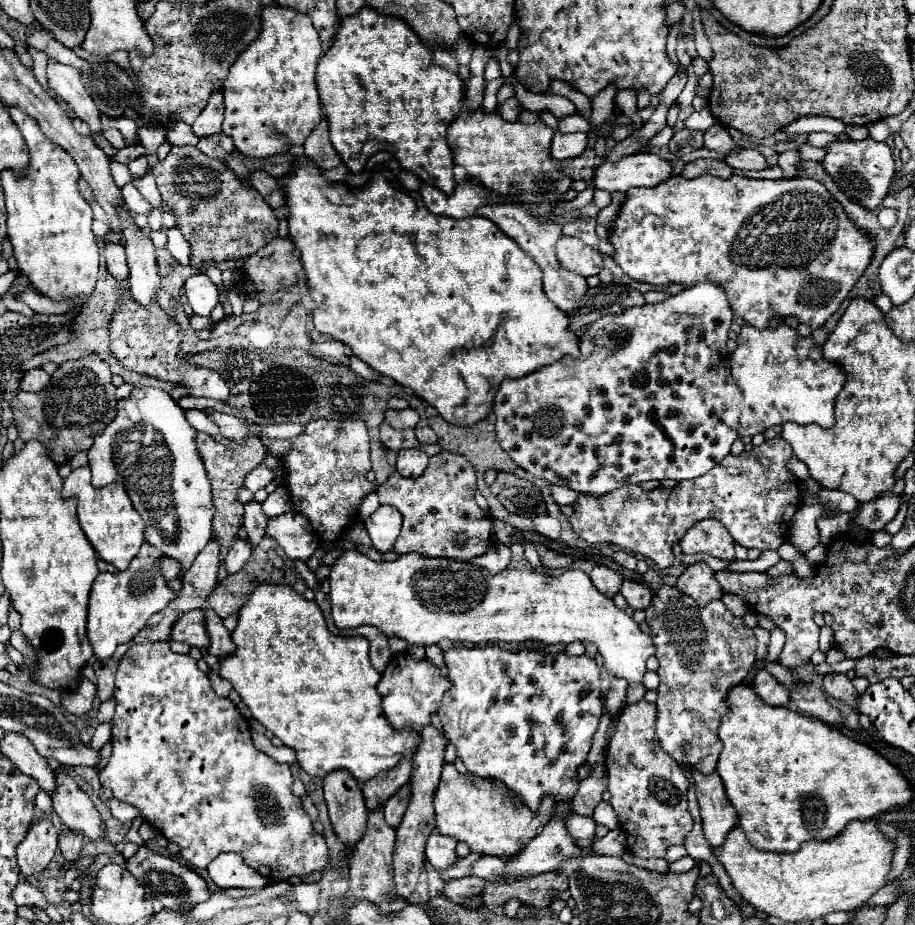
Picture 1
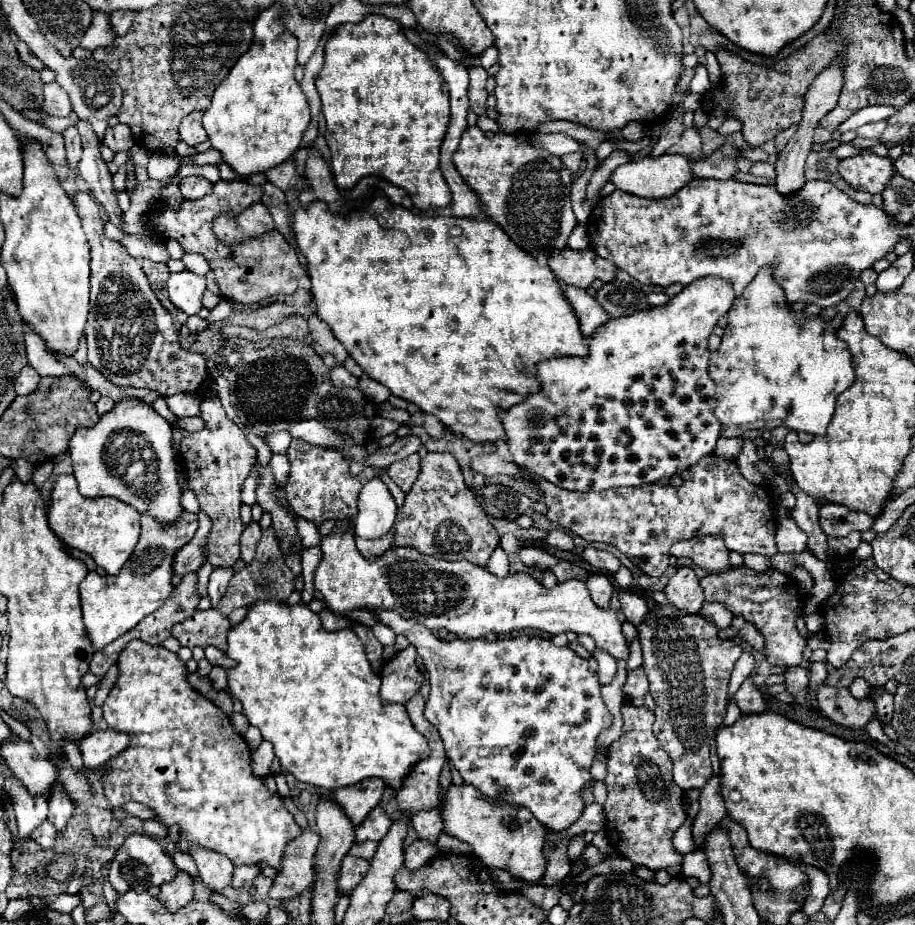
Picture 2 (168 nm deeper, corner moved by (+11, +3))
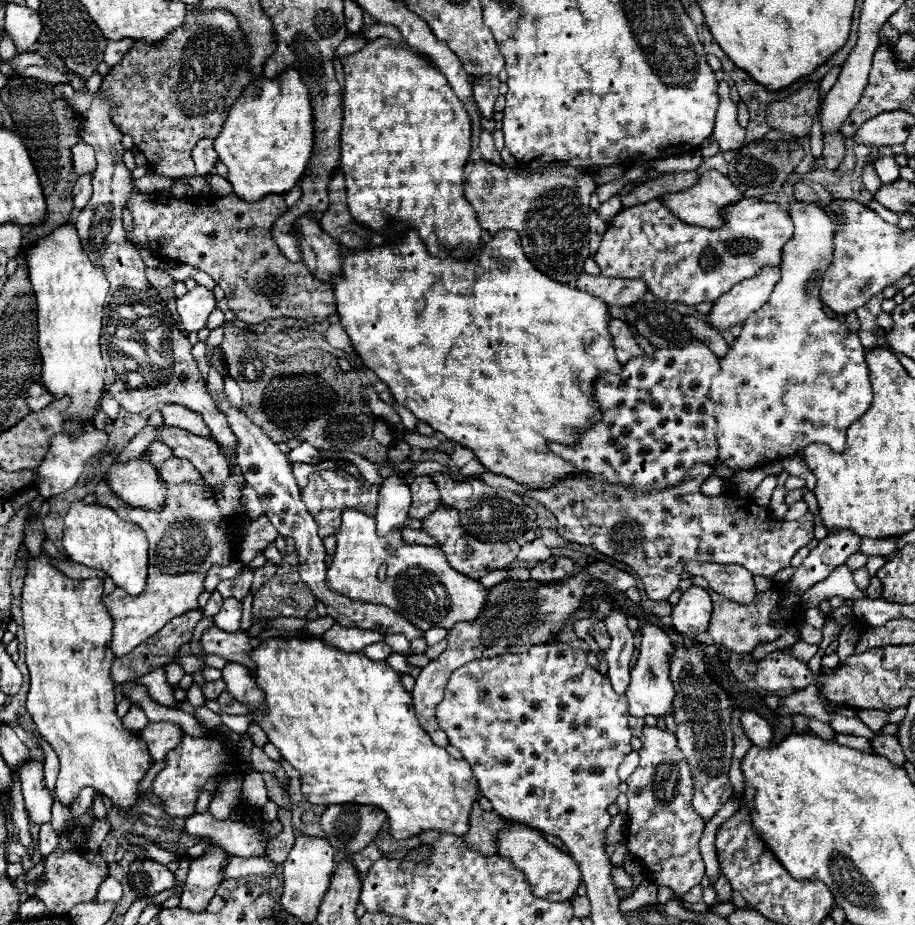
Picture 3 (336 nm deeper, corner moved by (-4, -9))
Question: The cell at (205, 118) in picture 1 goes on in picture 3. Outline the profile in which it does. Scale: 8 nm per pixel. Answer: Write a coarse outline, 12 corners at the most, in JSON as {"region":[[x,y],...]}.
{"region":[[202,138],[192,150],[196,174],[208,174],[218,162],[214,142]]}

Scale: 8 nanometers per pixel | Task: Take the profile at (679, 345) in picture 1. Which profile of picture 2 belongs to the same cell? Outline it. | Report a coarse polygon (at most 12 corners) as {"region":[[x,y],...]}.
{"region":[[699,278],[539,362],[501,416],[565,490],[671,478],[721,424]]}

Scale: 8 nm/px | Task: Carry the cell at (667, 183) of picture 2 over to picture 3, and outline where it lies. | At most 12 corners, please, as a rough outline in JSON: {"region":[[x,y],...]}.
{"region":[[718,170],[660,200],[680,220],[722,224],[720,210],[742,194]]}

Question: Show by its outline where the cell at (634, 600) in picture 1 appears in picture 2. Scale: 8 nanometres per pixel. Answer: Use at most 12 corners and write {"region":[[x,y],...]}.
{"region":[[631,590],[619,592],[627,622],[645,622],[647,602]]}

